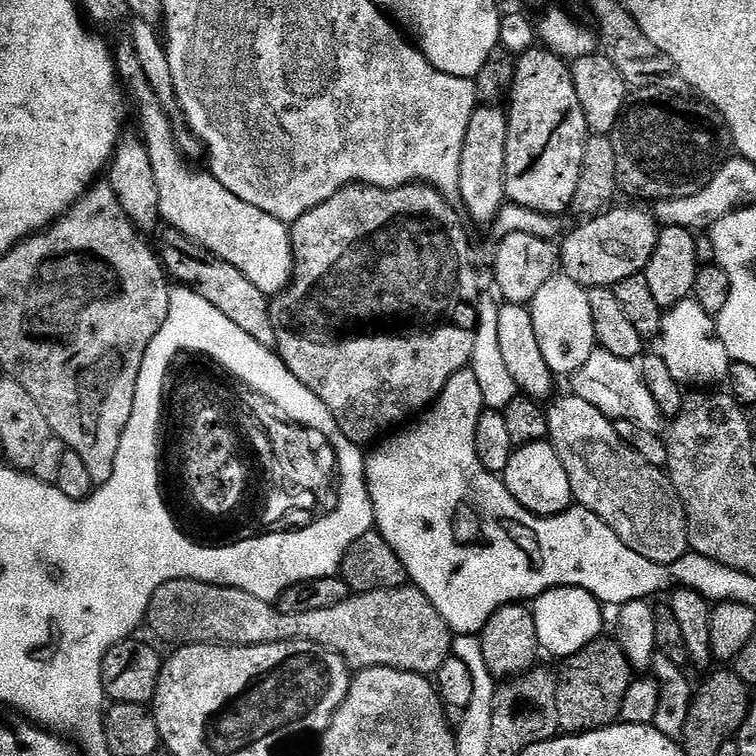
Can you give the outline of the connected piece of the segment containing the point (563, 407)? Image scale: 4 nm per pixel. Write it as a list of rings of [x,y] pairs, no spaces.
[[[583,395],[568,396],[549,407],[547,413],[548,440],[562,458],[575,503],[598,514],[642,558],[669,566],[681,560],[690,551],[688,519],[667,471],[650,466],[646,458],[618,438],[615,423],[590,406]]]

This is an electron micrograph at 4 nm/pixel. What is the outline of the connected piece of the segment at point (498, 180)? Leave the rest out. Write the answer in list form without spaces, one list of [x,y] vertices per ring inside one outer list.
[[[477,106],[470,118],[470,126],[464,130],[458,200],[468,207],[469,214],[480,224],[491,225],[506,204],[504,167],[507,133],[508,114],[500,106]]]

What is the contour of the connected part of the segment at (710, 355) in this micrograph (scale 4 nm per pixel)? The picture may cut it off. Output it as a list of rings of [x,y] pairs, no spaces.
[[[694,299],[678,302],[674,307],[664,312],[664,321],[659,335],[659,355],[663,356],[670,374],[680,385],[689,386],[716,386],[728,378],[728,351],[722,346],[720,336],[716,333],[715,319],[698,306]]]

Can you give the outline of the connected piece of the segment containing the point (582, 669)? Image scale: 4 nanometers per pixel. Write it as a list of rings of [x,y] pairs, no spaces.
[[[601,638],[588,644],[578,654],[567,657],[558,671],[556,705],[560,727],[565,733],[592,732],[620,720],[622,698],[634,679],[634,669],[615,639]]]

